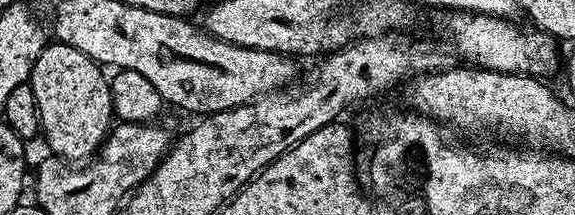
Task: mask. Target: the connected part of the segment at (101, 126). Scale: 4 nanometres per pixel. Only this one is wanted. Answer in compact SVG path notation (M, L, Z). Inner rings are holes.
M58 40L52 41L37 56L37 64L33 64L30 88L33 96L37 96L39 109L39 124L42 137L47 137L47 146L52 155L60 160L75 160L71 158L87 158L98 151L107 140L113 125L113 107L111 104L111 84L104 67L85 56L85 52L77 52L77 48L67 46Z

